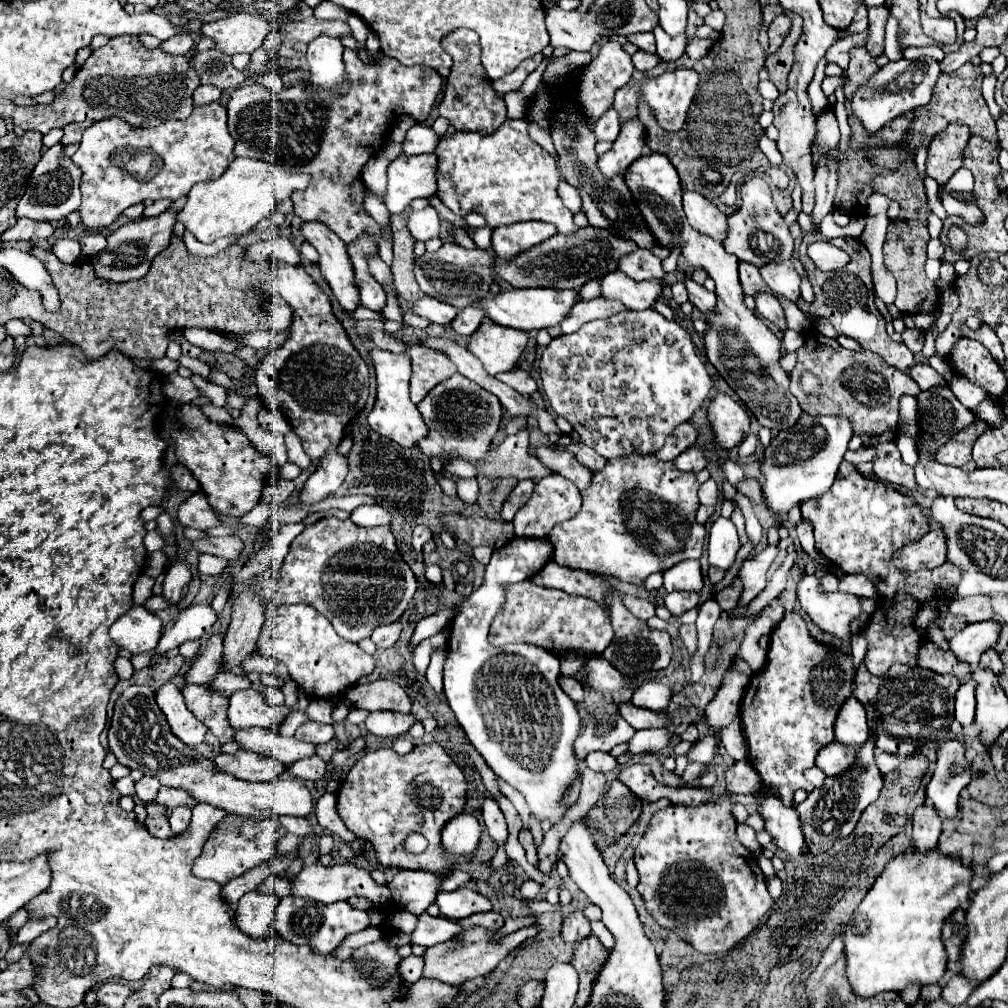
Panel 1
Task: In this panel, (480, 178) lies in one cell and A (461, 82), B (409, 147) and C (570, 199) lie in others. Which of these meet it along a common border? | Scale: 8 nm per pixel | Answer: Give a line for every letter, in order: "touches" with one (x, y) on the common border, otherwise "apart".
A: touches (478, 133)
B: touches (436, 144)
C: touches (560, 197)

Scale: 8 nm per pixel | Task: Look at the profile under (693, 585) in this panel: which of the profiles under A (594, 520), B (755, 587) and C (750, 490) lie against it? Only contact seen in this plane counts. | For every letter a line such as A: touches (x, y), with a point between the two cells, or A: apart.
A: touches (679, 563)
B: apart
C: apart

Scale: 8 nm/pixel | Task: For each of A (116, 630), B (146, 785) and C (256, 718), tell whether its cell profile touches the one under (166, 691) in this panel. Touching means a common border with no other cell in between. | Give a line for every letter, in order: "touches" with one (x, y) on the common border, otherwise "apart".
A: apart
B: apart
C: apart

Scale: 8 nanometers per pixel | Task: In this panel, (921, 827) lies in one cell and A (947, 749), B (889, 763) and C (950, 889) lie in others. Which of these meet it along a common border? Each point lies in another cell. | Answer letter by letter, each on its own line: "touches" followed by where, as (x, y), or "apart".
A: touches (934, 809)
B: apart
C: touches (924, 851)

